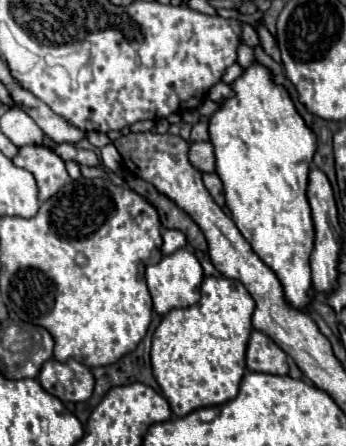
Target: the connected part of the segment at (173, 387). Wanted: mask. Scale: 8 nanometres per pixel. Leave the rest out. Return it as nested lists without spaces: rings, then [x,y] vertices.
[[[206,277],[200,287],[200,301],[186,309],[172,309],[164,315],[162,323],[154,331],[152,337],[152,373],[162,389],[162,395],[170,403],[174,415],[184,417],[194,409],[224,405],[238,395],[238,387],[242,375],[246,373],[246,345],[252,333],[252,313],[254,299],[248,289],[234,279],[228,277]]]

